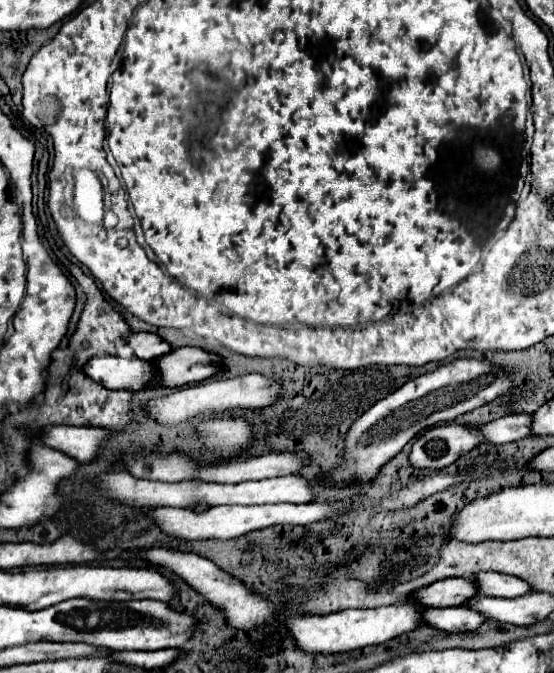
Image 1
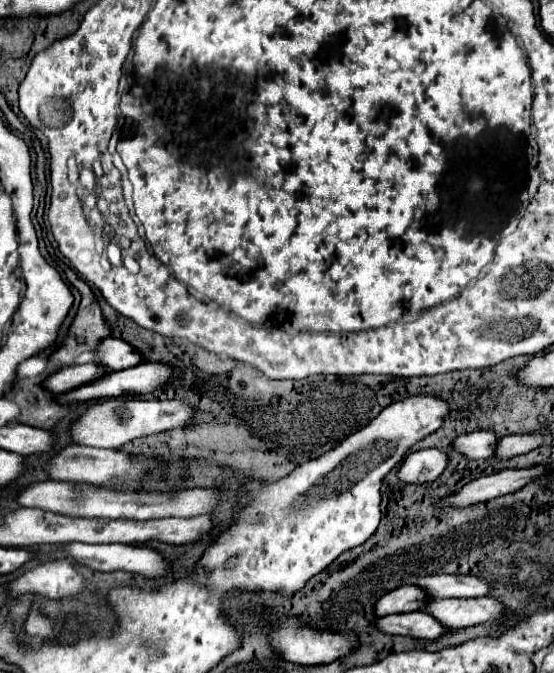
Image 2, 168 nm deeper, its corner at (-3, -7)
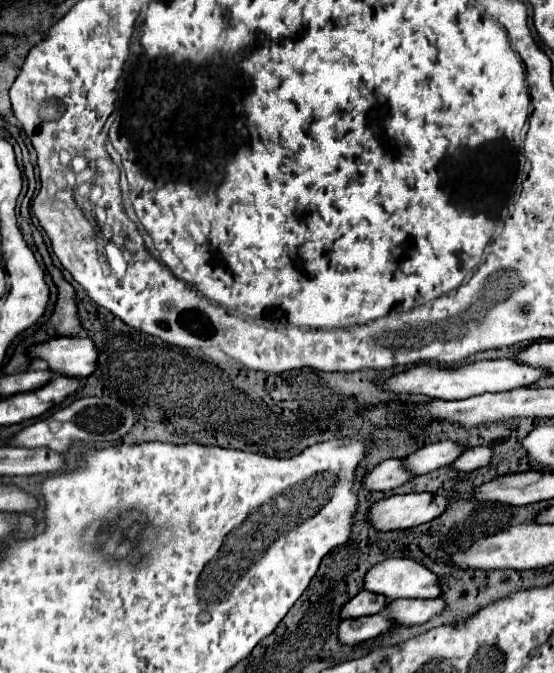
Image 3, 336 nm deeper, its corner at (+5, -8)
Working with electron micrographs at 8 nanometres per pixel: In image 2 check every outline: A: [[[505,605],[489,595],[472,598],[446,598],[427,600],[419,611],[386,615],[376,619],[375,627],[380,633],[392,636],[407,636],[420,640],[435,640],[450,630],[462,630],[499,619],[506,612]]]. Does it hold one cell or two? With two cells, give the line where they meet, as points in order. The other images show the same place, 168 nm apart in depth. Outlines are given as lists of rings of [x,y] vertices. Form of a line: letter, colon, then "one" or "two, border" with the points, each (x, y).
A: two, border (420, 610), (430, 614), (447, 630)

